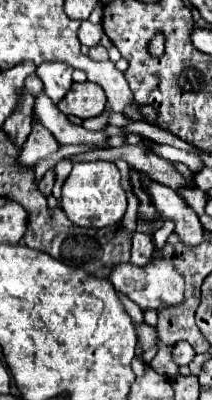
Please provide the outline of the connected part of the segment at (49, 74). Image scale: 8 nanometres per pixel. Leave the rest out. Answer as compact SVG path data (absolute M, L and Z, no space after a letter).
M43 63L37 67L37 75L45 83L45 93L53 99L53 103L59 103L69 91L73 83L71 73L73 69L63 63Z

